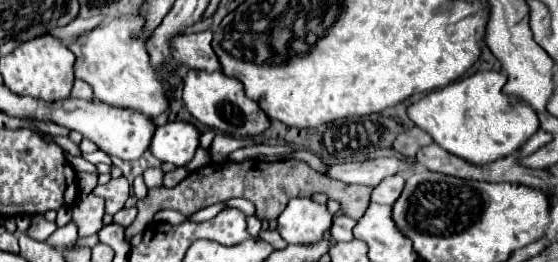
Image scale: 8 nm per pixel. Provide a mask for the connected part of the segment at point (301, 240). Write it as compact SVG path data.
M293 198L279 216L277 230L287 244L315 244L331 226L331 220L333 216L325 204L311 198Z

